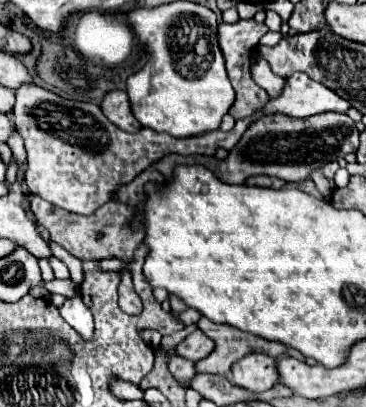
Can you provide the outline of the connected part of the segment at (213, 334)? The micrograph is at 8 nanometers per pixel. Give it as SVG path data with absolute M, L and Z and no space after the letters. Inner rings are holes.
M200 317L198 329L202 329L210 339L216 339L216 347L208 357L194 363L196 373L220 374L232 382L232 363L246 353L266 353L270 357L282 357L288 353L284 343L256 337L252 333L234 329L232 325L214 323L208 317Z

